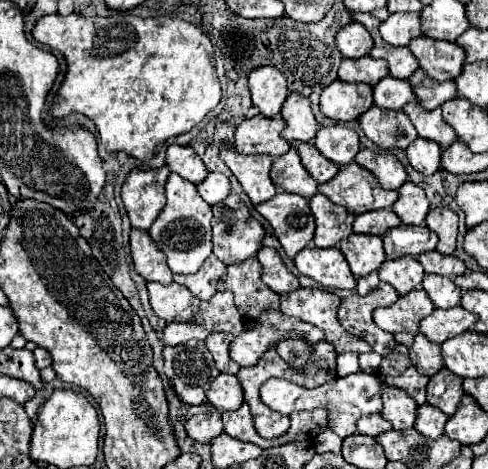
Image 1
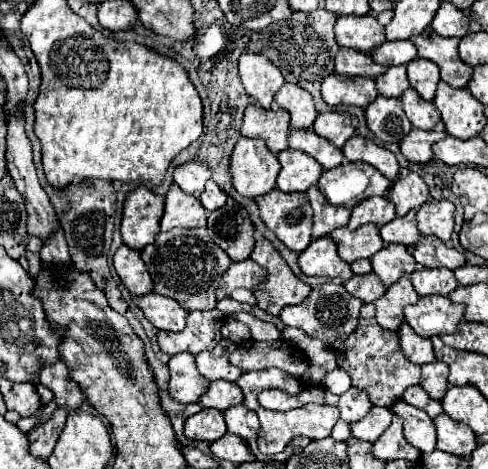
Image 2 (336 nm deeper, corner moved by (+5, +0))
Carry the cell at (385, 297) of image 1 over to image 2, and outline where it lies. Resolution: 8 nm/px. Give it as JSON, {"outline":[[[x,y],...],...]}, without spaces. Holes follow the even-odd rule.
{"outline":[[[369,272],[365,276],[351,276],[345,284],[349,294],[353,294],[355,298],[363,300],[363,302],[375,302],[377,298],[381,298],[385,294],[385,284],[379,280],[379,276],[375,272]]]}

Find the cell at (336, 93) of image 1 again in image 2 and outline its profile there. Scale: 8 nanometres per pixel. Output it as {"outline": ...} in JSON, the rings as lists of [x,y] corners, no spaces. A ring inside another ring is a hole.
{"outline":[[[331,74],[323,80],[321,94],[327,104],[365,108],[377,98],[377,88],[371,78],[337,78],[337,74]]]}

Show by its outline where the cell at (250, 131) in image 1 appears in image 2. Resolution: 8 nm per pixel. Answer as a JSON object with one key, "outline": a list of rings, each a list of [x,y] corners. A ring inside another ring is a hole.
{"outline":[[[249,104],[245,110],[241,134],[247,138],[261,138],[265,140],[267,148],[273,154],[279,154],[287,148],[287,134],[289,134],[289,112],[283,108],[261,108]]]}

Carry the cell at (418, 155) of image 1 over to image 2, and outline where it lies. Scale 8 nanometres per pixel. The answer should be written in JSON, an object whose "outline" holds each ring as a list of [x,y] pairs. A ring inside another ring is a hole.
{"outline":[[[411,130],[403,140],[401,140],[401,154],[405,160],[415,162],[415,164],[425,164],[433,158],[431,146],[447,136],[445,130]]]}

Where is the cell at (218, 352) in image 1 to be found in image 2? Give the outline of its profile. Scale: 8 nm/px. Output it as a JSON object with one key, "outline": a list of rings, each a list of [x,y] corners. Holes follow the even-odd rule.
{"outline":[[[221,340],[217,344],[217,348],[209,350],[209,352],[201,352],[195,360],[197,360],[197,370],[201,376],[205,376],[207,380],[231,380],[235,382],[241,376],[241,370],[237,370],[231,362],[229,362],[229,354],[233,352],[233,348],[237,348],[235,342],[231,340]]]}

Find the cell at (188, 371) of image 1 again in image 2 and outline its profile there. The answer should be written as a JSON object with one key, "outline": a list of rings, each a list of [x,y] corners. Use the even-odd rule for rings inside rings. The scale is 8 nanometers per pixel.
{"outline":[[[177,354],[169,360],[169,394],[173,400],[181,404],[191,404],[201,398],[201,394],[207,390],[209,382],[197,372],[195,368],[195,356],[189,354]]]}

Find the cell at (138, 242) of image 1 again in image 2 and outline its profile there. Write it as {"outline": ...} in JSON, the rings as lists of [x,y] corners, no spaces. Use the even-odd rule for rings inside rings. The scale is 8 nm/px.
{"outline":[[[121,246],[113,256],[113,266],[131,296],[145,296],[153,290],[151,276],[137,250]]]}

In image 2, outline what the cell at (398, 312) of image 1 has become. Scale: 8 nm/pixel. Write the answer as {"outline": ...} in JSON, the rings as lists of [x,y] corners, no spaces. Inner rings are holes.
{"outline":[[[399,278],[387,288],[387,292],[375,302],[377,306],[377,324],[385,330],[397,330],[405,318],[403,308],[407,304],[417,304],[419,294],[413,290],[409,278]]]}

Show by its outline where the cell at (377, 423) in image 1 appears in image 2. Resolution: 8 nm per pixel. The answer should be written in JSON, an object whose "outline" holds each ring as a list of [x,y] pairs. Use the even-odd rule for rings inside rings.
{"outline":[[[371,406],[369,416],[361,418],[359,422],[351,424],[351,432],[355,438],[359,440],[367,440],[367,442],[375,442],[391,424],[393,412],[389,408],[381,408],[381,406]]]}

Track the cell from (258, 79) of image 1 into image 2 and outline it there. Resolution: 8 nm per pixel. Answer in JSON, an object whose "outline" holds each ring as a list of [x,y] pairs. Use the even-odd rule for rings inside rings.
{"outline":[[[245,52],[239,56],[239,78],[249,96],[253,96],[263,108],[271,108],[277,90],[285,84],[279,68],[261,54]]]}

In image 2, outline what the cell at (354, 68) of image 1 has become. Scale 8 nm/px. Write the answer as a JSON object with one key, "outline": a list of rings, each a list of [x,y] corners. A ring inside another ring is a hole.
{"outline":[[[339,48],[335,56],[335,72],[341,76],[369,76],[377,78],[387,68],[377,64],[371,54],[357,52],[353,48]]]}

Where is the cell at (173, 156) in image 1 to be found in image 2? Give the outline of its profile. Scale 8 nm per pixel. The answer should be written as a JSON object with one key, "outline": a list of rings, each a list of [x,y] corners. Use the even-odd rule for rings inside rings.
{"outline":[[[191,160],[191,162],[183,164],[183,166],[179,166],[175,170],[173,178],[175,178],[175,184],[179,188],[183,188],[189,194],[199,196],[203,192],[203,188],[205,188],[205,182],[211,178],[211,168],[207,164],[203,164],[203,162]]]}

